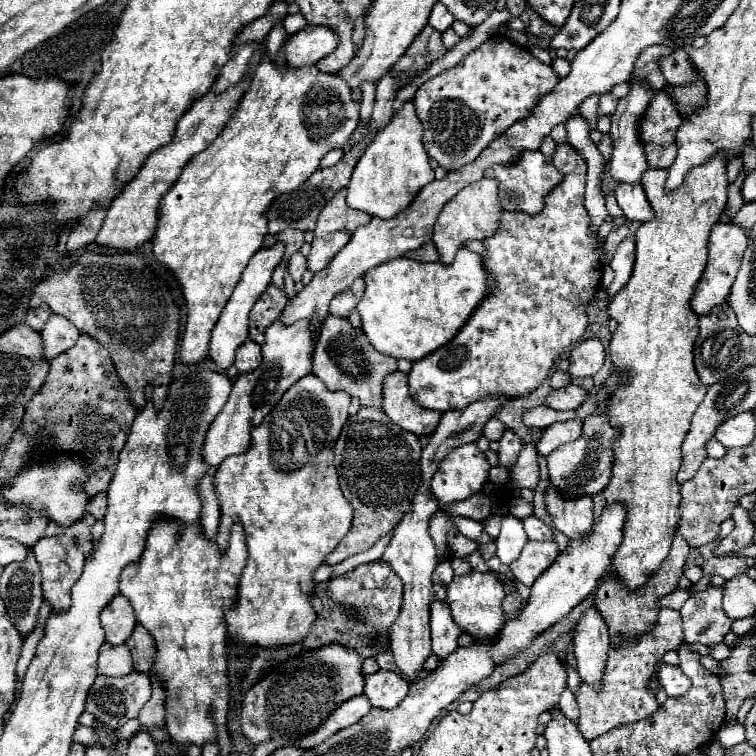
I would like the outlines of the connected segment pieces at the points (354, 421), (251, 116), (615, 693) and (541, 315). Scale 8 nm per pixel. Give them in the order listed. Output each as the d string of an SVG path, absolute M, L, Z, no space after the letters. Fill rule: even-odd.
M360 408L358 414L346 420L336 440L334 454L334 464L340 476L340 488L344 498L354 508L354 520L350 532L326 558L326 564L332 566L352 554L368 550L380 536L394 530L398 520L402 520L402 516L410 508L410 502L414 500L414 492L418 490L418 462L422 446L418 436L392 424L382 410Z
M262 56L248 90L242 94L236 112L226 122L224 130L206 150L184 166L174 186L162 196L152 252L182 288L186 302L186 328L184 342L180 346L180 362L186 366L200 364L206 358L214 324L218 322L248 260L264 244L268 234L266 212L270 204L280 194L302 186L310 174L320 168L324 154L334 148L342 148L358 126L360 104L352 100L352 90L346 80L315 68L280 68L268 56Z
M662 608L658 622L652 632L644 634L636 644L622 642L620 650L612 648L606 660L606 670L604 670L604 686L602 690L594 692L590 686L580 686L576 694L576 702L580 708L580 732L586 740L594 740L600 734L606 734L608 730L624 724L634 724L638 720L644 720L652 716L660 704L648 690L648 682L654 674L656 662L670 650L678 650L678 646L684 642L684 632L682 632L682 618L678 610L672 608Z
M562 144L556 148L552 162L564 174L564 180L558 184L558 188L554 188L554 194L546 196L542 214L538 214L538 218L530 218L528 214L508 214L504 210L498 234L484 242L488 252L482 258L490 270L490 278L496 282L496 290L490 294L490 298L486 298L486 302L482 302L482 306L478 306L470 322L466 322L452 342L412 364L408 382L410 394L418 406L448 412L466 408L468 404L488 396L526 396L548 378L554 362L582 340L588 326L586 306L600 286L600 252L604 252L604 248L600 238L592 236L588 230L590 218L584 208L584 156L570 144Z

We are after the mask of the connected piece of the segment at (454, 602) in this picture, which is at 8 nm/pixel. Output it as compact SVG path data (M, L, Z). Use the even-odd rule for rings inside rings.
M472 570L464 576L454 576L450 586L446 588L446 604L452 610L454 622L478 642L492 640L498 634L500 626L506 622L506 616L502 612L504 596L506 596L504 586L494 572L474 572Z

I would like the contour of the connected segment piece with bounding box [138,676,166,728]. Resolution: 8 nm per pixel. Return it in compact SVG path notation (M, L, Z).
M152 676L152 698L142 706L138 714L138 722L142 728L152 728L152 726L164 726L164 690L158 678Z

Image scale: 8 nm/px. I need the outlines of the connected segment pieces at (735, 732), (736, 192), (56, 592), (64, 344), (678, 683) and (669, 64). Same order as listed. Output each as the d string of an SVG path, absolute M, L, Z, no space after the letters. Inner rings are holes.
M734 720L734 722L730 722L730 724L724 724L724 726L718 730L716 740L718 740L724 748L730 748L730 746L734 746L734 744L740 744L740 742L746 740L744 726L742 726L738 720Z
M740 174L736 178L736 182L730 184L730 188L728 188L728 212L730 212L730 216L734 216L740 210L740 206L744 206L744 198L740 194L742 182L744 182L744 174Z
M84 520L74 522L70 528L62 530L58 536L44 536L34 544L32 552L42 570L44 600L52 604L52 610L70 608L70 588L80 578L84 560L90 554L90 550L92 550L92 532Z
M58 314L50 316L50 320L46 322L46 326L40 334L42 334L42 340L44 340L44 354L46 354L48 360L70 350L80 336L78 330L74 330L74 324L66 318L58 316Z
M660 666L658 680L660 680L662 688L666 690L666 694L674 696L674 698L686 694L692 686L690 678L678 666Z
M682 48L674 50L668 56L662 56L658 60L658 64L660 64L660 70L662 70L666 82L672 86L684 86L690 80L698 78L698 72L694 72L694 66L690 66L688 54Z

